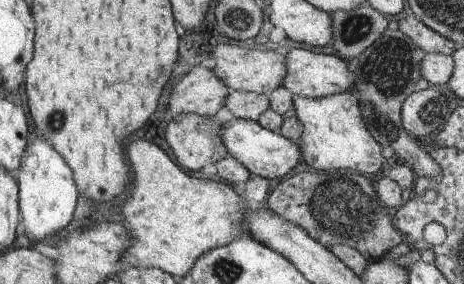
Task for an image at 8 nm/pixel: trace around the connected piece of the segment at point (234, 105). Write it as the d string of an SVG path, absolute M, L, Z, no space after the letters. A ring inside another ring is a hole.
M232 91L225 97L223 106L234 119L255 121L269 108L269 97L248 91Z

